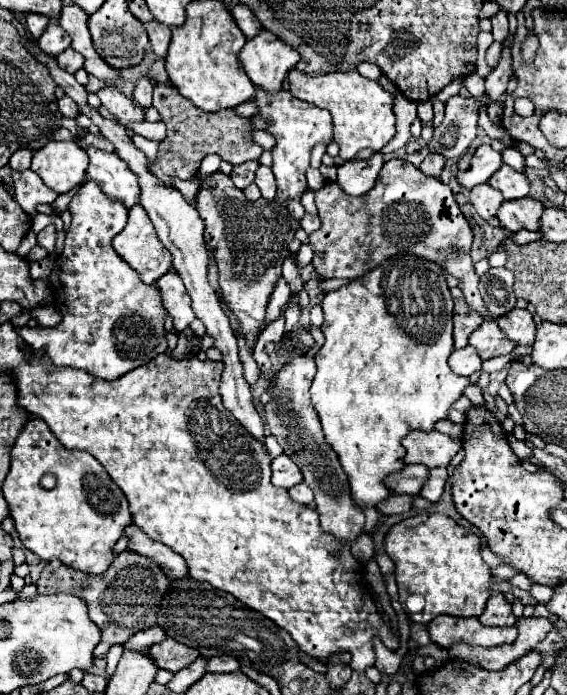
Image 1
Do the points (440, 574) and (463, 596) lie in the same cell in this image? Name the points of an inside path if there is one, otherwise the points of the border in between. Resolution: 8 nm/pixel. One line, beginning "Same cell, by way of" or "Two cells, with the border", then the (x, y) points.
Same cell, by way of (459, 580)

